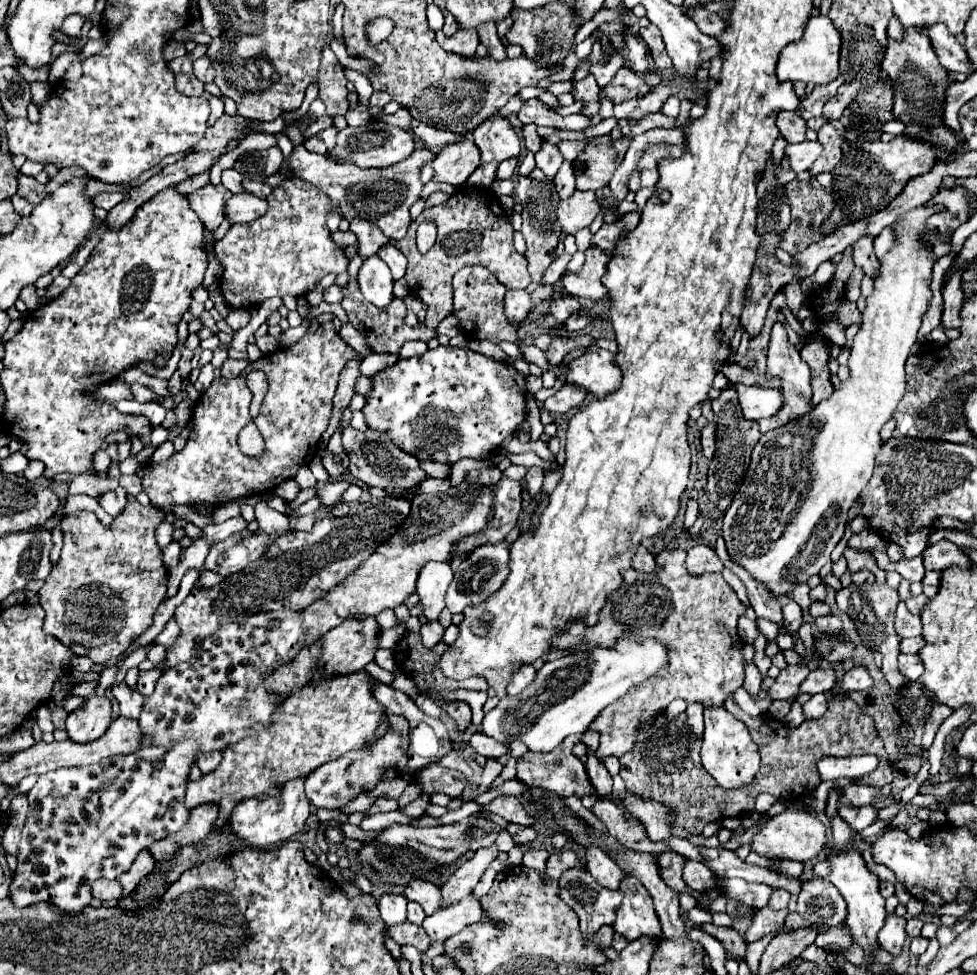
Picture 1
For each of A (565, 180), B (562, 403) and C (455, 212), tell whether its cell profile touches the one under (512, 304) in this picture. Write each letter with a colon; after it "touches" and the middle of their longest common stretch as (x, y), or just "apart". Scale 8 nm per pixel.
A: apart
B: apart
C: touches (516, 289)

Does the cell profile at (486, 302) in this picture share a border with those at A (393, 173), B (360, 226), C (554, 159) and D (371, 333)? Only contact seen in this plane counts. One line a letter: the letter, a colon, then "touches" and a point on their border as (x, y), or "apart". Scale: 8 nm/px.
A: apart
B: apart
C: apart
D: apart

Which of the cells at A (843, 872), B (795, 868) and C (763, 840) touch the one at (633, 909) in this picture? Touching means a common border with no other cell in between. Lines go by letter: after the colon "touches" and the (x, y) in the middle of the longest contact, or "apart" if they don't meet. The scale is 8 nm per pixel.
A: apart
B: apart
C: apart

